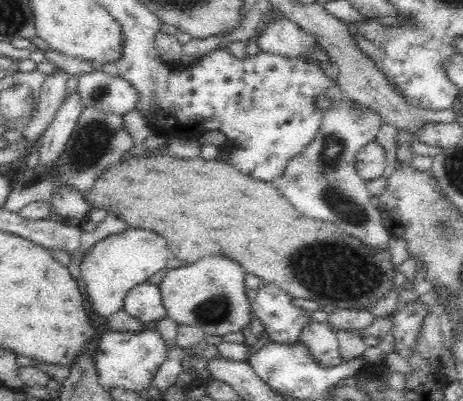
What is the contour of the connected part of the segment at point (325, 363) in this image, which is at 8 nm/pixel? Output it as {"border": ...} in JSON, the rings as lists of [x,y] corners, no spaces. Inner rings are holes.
{"border":[[[308,323],[301,332],[300,342],[323,367],[333,368],[342,362],[336,332],[327,323]]]}

